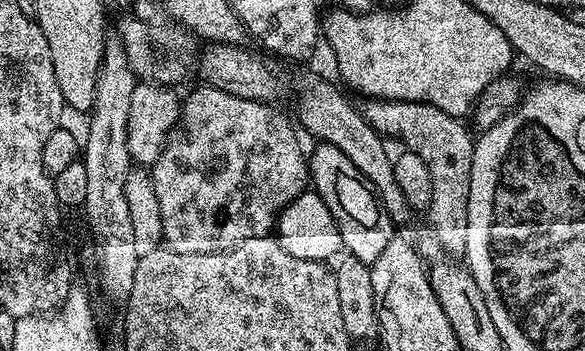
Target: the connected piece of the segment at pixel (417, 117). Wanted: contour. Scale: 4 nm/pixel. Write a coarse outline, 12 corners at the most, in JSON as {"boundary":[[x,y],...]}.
{"boundary":[[424,101],[362,102],[431,169],[433,232],[466,254],[475,141]]}

